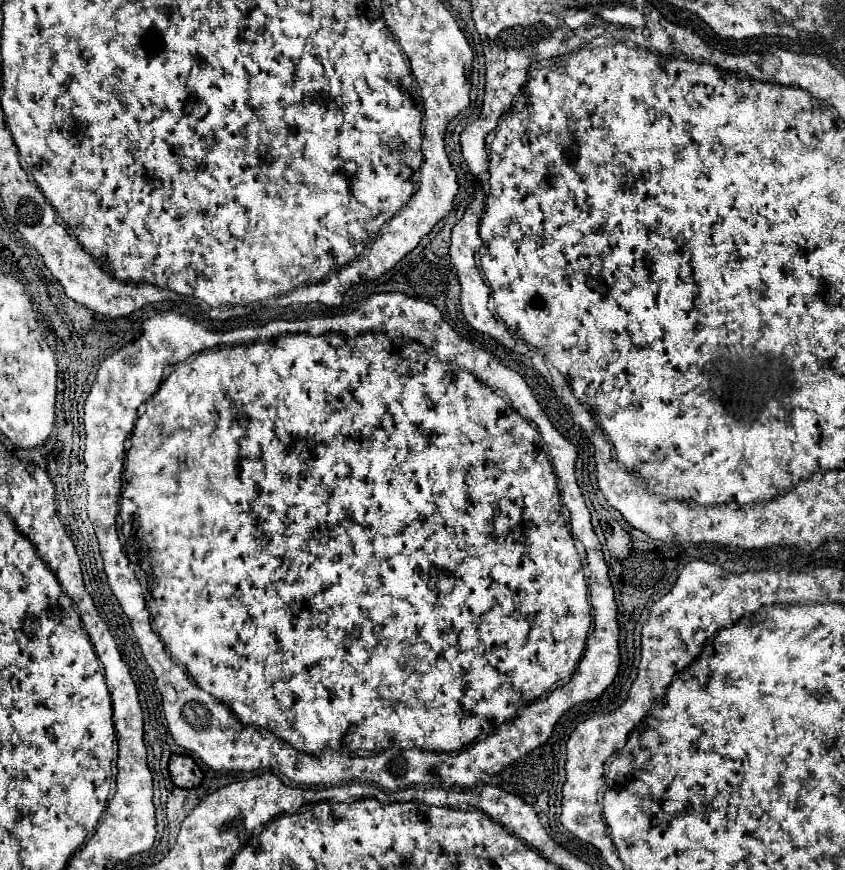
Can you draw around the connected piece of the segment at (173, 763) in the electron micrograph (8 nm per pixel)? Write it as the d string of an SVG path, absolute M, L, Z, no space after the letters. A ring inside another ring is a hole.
M171 755L169 773L171 773L173 783L177 787L185 787L185 789L197 787L203 779L203 771L195 763L195 759L189 755Z

